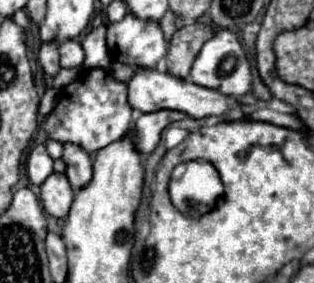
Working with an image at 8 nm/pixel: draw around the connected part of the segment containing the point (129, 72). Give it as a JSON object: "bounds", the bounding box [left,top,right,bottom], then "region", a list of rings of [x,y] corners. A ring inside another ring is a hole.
{"bounds":[111,60,134,83],"region":[[[116,60],[112,63],[111,71],[117,80],[125,83],[129,82],[134,74],[133,67],[124,65],[123,63]]]}

